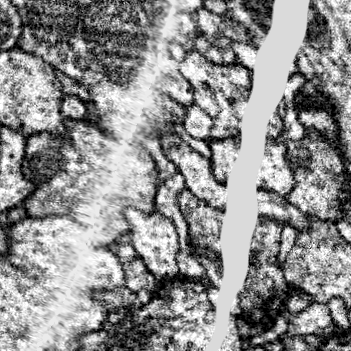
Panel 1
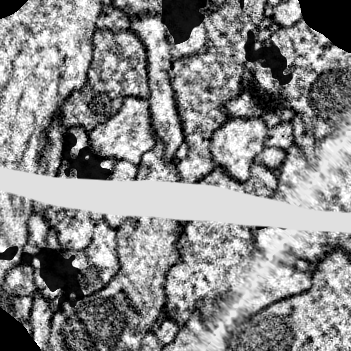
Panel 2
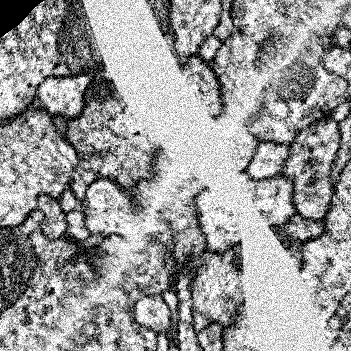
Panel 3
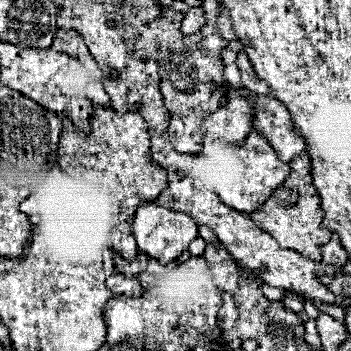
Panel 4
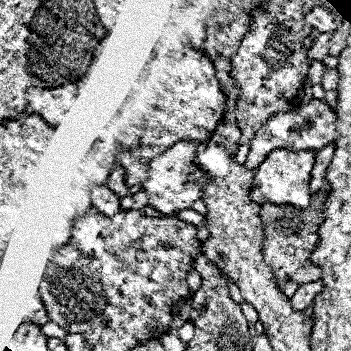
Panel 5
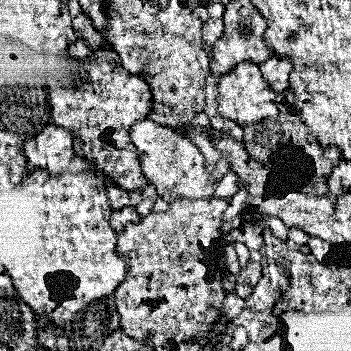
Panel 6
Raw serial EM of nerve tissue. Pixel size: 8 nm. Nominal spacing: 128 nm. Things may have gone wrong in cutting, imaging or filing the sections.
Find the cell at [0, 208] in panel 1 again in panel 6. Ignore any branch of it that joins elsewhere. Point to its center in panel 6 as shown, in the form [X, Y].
[53, 150]

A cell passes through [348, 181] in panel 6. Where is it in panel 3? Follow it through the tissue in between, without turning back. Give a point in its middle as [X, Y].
[210, 341]

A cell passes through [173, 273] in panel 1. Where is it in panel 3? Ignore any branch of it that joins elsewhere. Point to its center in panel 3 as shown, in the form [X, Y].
[108, 208]

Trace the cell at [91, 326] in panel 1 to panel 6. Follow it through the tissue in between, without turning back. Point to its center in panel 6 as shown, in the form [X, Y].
[69, 261]

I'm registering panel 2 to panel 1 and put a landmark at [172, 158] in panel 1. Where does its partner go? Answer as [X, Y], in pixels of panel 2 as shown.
[174, 175]

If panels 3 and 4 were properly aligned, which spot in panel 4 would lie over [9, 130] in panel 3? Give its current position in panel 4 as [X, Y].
[38, 262]

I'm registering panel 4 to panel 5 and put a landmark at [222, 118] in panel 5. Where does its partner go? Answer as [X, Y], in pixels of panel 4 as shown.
[159, 147]

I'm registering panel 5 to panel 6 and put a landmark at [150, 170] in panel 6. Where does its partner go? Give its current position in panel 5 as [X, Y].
[166, 171]

